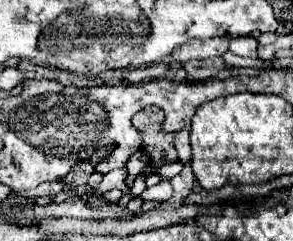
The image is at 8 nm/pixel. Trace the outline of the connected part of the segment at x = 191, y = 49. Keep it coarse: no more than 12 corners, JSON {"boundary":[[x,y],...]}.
{"boundary":[[224,37],[188,41],[172,53],[172,59],[218,57],[228,51]]}

